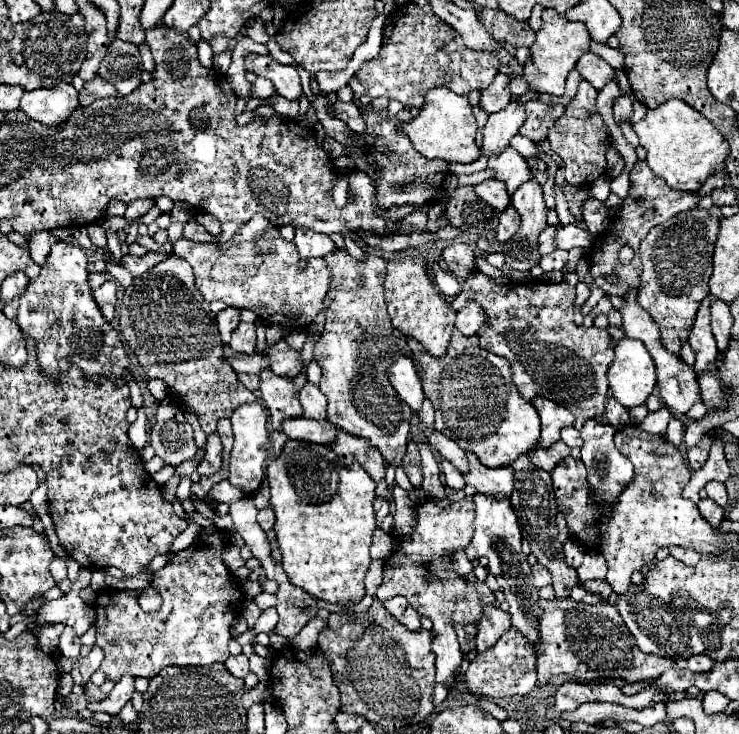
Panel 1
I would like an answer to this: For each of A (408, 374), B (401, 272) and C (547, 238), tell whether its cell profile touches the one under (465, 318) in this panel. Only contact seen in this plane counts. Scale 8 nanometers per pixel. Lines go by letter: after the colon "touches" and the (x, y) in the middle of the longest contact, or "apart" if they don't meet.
A: apart
B: touches (454, 319)
C: apart

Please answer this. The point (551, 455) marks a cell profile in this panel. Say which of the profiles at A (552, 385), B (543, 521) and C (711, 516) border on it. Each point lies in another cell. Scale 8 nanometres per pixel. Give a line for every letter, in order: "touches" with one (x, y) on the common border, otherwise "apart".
A: apart
B: touches (542, 469)
C: apart

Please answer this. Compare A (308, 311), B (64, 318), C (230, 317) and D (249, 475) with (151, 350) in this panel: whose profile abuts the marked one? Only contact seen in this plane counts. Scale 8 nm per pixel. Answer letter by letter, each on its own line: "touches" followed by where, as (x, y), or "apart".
A: touches (194, 277)
B: touches (122, 342)
C: touches (218, 329)
D: touches (242, 404)

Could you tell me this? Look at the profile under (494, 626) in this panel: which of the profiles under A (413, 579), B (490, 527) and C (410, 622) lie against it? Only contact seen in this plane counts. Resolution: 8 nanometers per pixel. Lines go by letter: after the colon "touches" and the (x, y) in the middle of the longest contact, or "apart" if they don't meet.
A: touches (482, 609)
B: touches (510, 618)
C: apart

